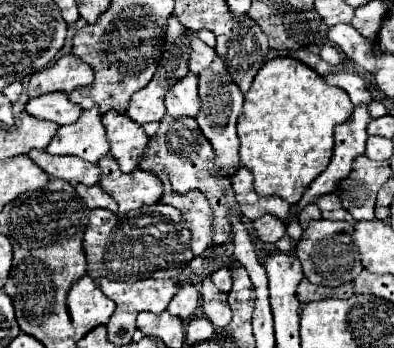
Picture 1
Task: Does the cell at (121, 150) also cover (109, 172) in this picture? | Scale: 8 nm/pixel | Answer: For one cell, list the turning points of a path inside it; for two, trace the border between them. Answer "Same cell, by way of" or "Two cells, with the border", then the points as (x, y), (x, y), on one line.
Two cells, with the border (109, 153), (116, 159), (116, 162), (118, 162), (120, 170), (124, 174), (133, 172), (138, 168)

